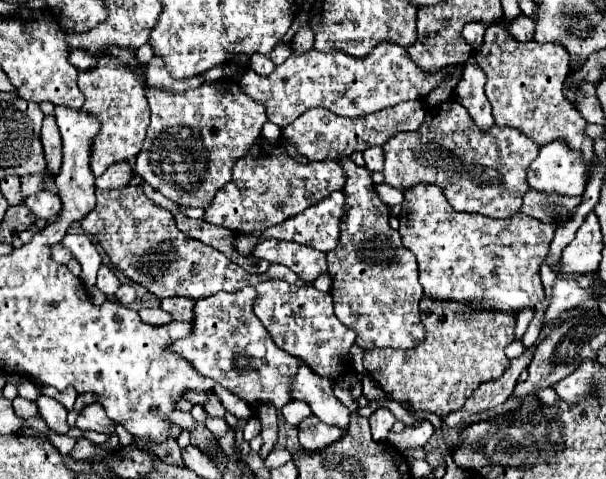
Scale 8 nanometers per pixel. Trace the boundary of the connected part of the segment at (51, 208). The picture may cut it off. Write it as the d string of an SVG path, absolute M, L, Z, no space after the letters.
M37 192L29 198L25 198L25 206L37 214L37 218L51 218L61 212L61 198L53 192Z

